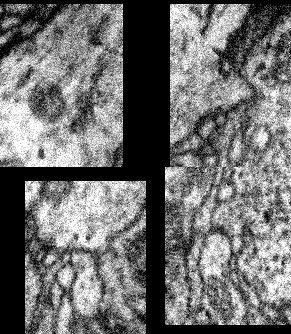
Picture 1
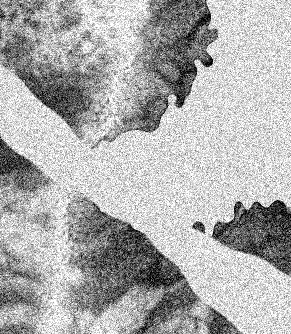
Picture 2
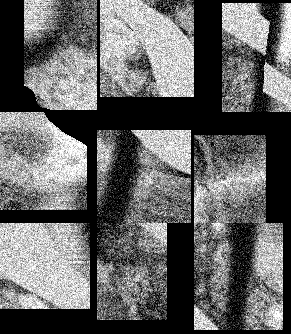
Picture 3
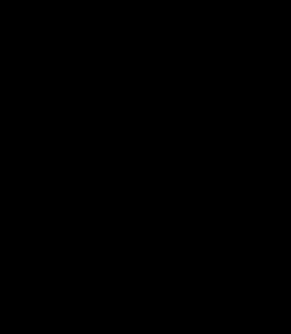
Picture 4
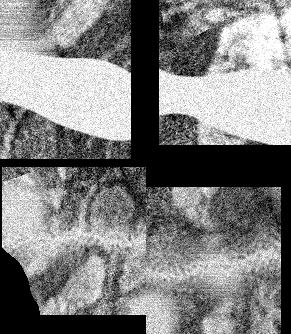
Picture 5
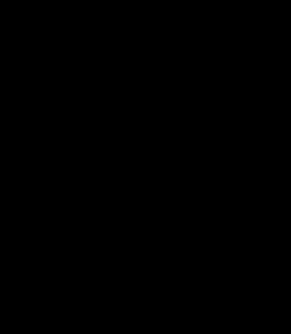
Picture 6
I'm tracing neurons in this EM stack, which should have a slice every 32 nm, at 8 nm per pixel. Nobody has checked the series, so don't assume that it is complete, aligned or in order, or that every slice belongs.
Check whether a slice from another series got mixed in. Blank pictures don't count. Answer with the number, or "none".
1

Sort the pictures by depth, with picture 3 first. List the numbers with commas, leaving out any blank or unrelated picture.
3, 5, 2

